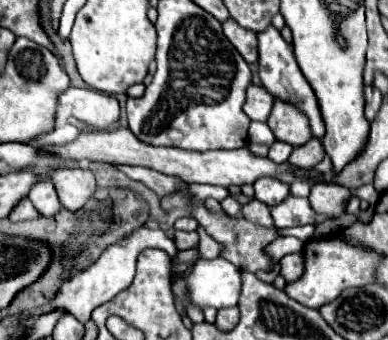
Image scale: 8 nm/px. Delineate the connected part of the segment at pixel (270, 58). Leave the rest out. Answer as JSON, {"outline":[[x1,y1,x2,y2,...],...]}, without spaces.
{"outline":[[269,25,265,31,257,33,257,41,259,41,259,77,261,77,263,87,273,97,287,101,287,103,293,103,297,109,301,109,301,113,305,113,309,119,313,137,321,139,325,135,325,125,323,125,321,113,317,109,317,97,315,97,311,85,305,81,305,77,301,77,301,69,295,61,293,47,281,37,281,33,273,25]]}

